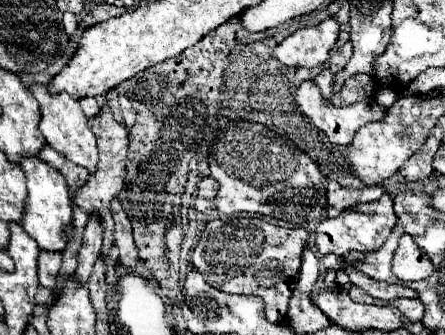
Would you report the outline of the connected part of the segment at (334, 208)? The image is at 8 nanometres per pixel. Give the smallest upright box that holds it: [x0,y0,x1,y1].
[326,180,386,216]

